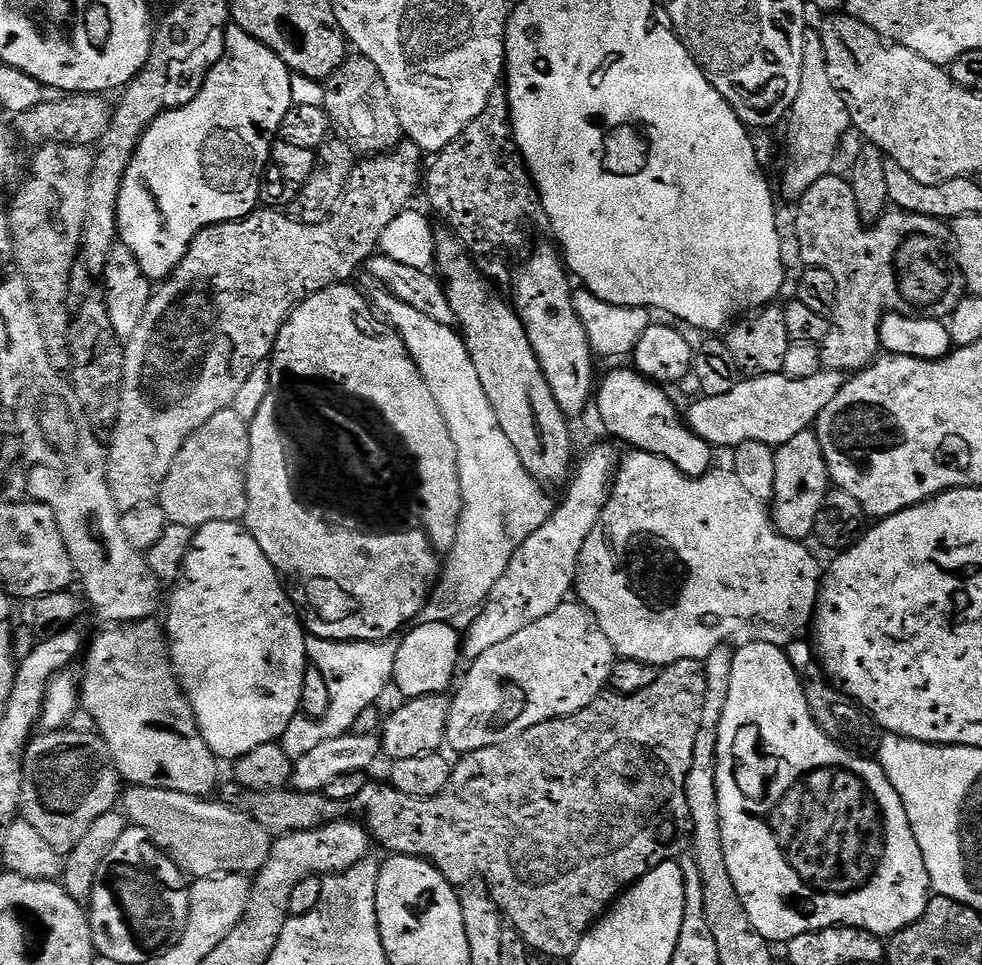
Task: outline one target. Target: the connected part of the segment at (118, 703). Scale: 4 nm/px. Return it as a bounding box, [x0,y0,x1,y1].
[78,618,221,798]

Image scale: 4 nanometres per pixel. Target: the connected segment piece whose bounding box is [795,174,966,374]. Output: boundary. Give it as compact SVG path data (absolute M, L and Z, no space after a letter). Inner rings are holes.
M829 174L818 178L818 182L814 182L814 186L810 186L810 190L806 190L806 194L802 194L802 198L795 205L796 208L796 248L800 251L801 265L809 268L821 268L827 270L838 285L838 302L834 306L831 314L830 334L820 345L820 362L825 369L833 372L842 372L845 374L855 374L864 371L869 364L873 363L881 355L880 347L880 323L884 317L890 312L903 312L905 314L923 314L925 316L935 316L937 318L947 318L958 306L958 302L962 302L966 295L964 287L964 275L956 261L956 253L954 251L954 241L952 239L952 229L945 221L935 220L929 216L922 214L910 214L899 210L888 210L875 224L869 226L864 224L862 218L859 217L857 203L854 200L854 190L851 188L849 181L844 176L836 176L837 174Z

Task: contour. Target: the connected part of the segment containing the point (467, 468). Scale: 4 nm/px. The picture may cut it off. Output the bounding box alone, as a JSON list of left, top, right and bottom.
[370,286,534,624]

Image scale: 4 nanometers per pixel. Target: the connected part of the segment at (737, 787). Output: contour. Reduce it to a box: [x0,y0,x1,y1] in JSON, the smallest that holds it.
[716,642,932,942]

